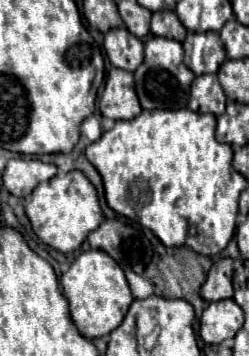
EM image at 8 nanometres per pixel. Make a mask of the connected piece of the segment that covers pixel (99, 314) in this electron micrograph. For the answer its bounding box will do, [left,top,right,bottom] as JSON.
[60,250,134,340]

